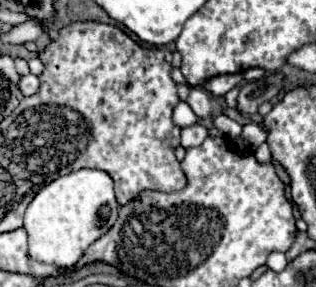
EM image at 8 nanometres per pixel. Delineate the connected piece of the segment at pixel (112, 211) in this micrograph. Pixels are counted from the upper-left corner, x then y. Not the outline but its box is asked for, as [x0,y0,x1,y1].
[25,170,119,268]

